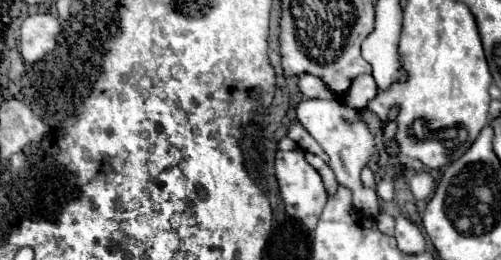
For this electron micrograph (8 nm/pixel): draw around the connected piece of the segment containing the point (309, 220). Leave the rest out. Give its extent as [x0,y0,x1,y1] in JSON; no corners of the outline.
[276,151,328,229]

